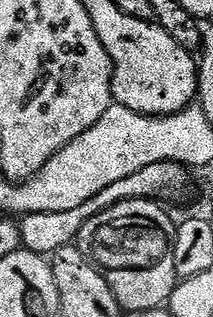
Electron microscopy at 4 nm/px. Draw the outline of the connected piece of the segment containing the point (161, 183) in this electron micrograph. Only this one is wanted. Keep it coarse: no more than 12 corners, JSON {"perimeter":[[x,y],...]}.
{"perimeter":[[146,165],[62,213],[19,220],[23,250],[73,246],[98,213],[122,201],[184,199],[193,172]]}

